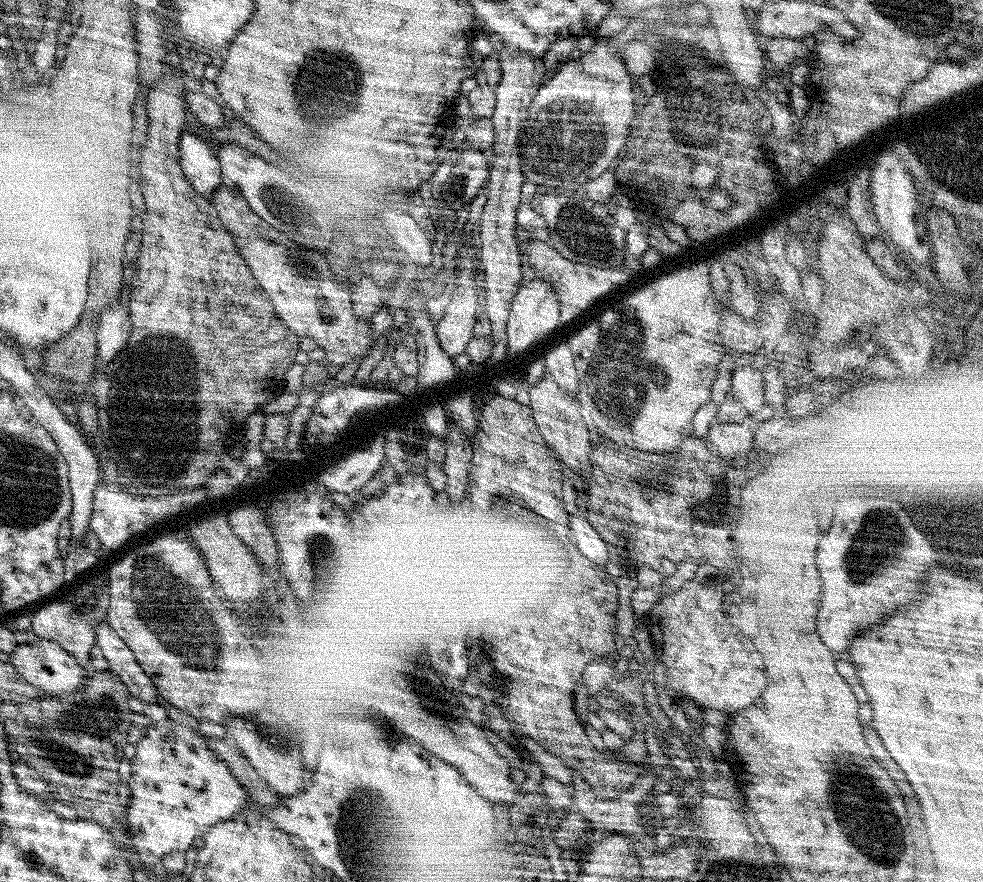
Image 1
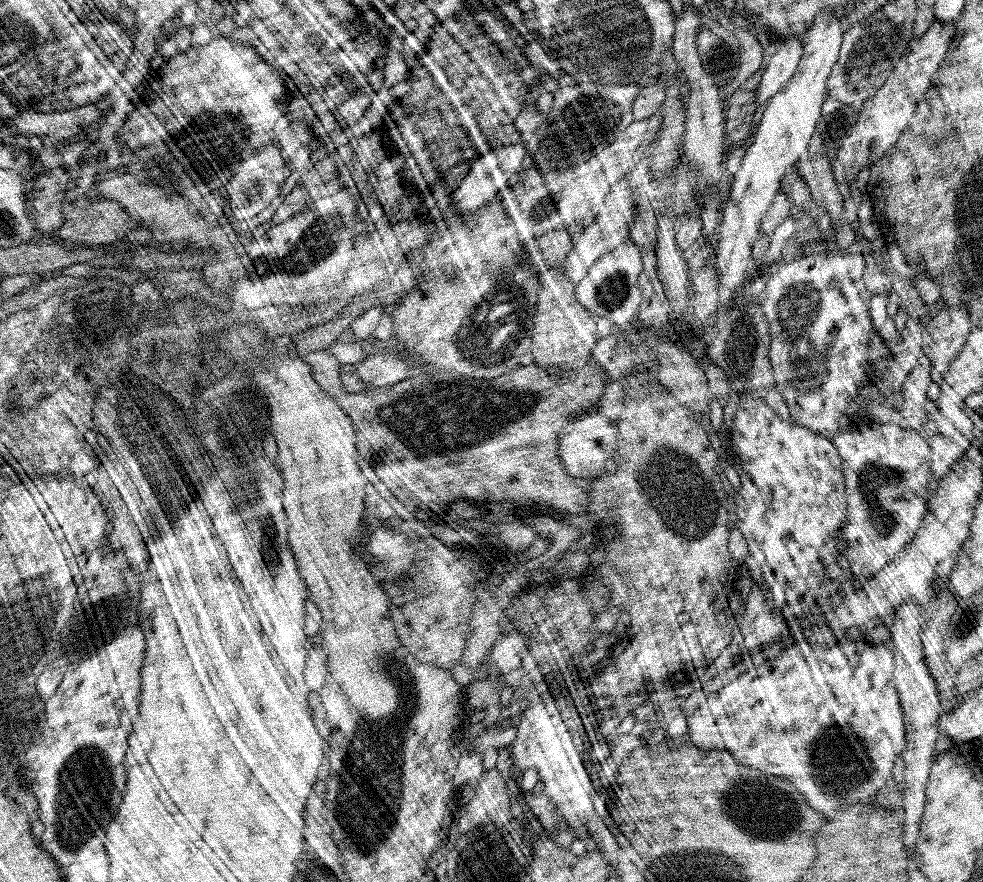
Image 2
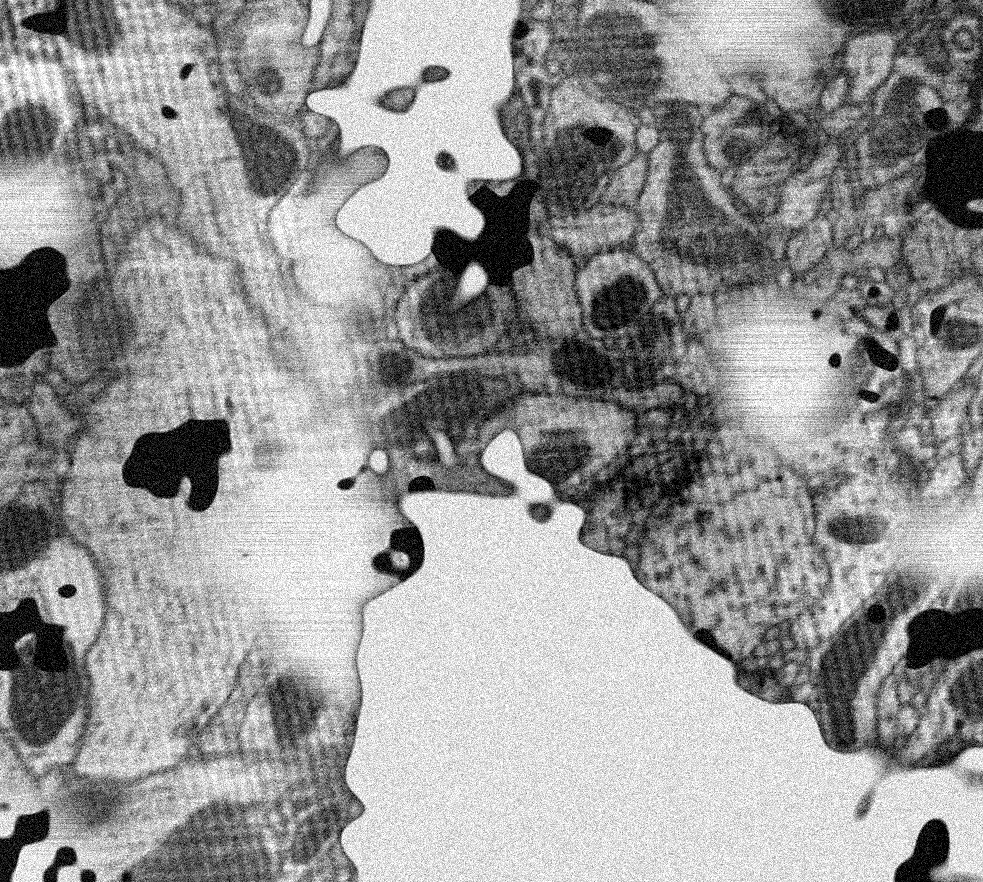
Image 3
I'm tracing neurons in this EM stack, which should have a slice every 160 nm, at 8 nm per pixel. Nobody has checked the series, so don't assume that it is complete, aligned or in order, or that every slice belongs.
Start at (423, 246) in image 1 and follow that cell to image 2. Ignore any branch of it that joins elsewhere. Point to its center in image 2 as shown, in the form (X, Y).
(777, 70)

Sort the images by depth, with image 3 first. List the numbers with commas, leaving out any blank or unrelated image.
3, 2, 1

